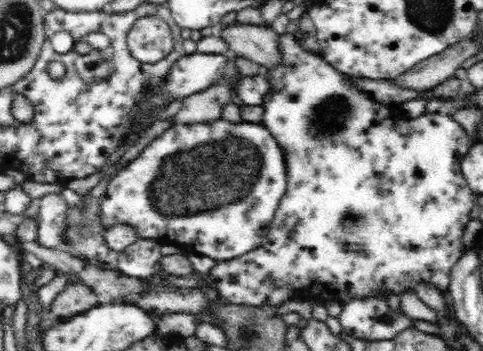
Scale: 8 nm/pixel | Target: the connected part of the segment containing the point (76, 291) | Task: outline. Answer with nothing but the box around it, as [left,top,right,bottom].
[50,282,98,319]

